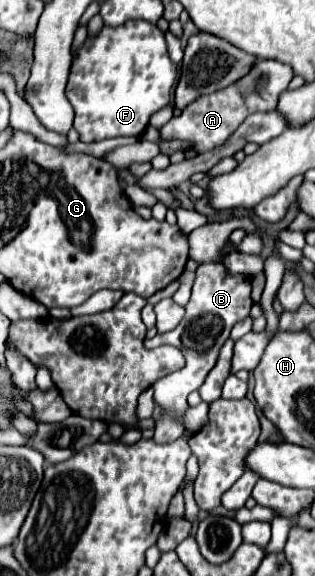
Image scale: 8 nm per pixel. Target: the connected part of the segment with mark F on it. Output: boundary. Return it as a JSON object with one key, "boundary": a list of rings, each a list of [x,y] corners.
{"boundary":[[[132,20],[118,28],[102,28],[96,38],[88,38],[72,60],[66,96],[74,109],[74,129],[85,143],[100,142],[116,136],[142,136],[154,112],[170,102],[170,90],[176,80],[176,66],[168,58],[164,34],[156,24]]]}

